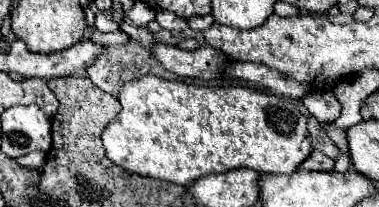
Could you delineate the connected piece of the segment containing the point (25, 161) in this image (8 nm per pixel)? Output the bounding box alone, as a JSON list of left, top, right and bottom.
[16,152,46,168]

